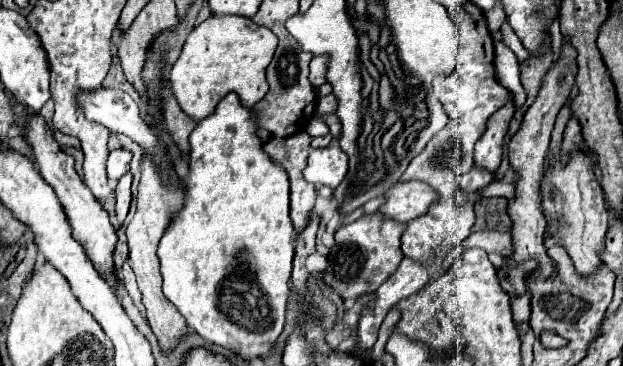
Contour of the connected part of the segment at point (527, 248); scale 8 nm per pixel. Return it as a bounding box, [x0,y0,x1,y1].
[509,44,577,278]

